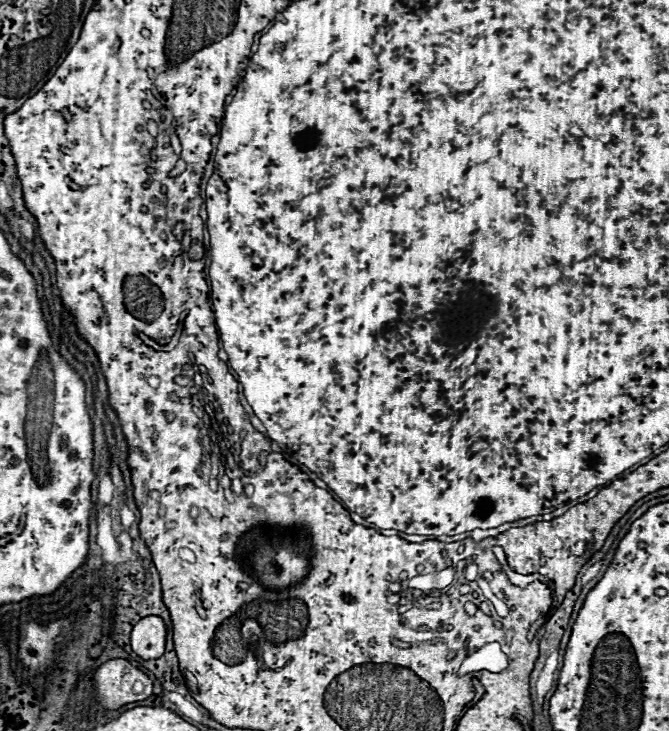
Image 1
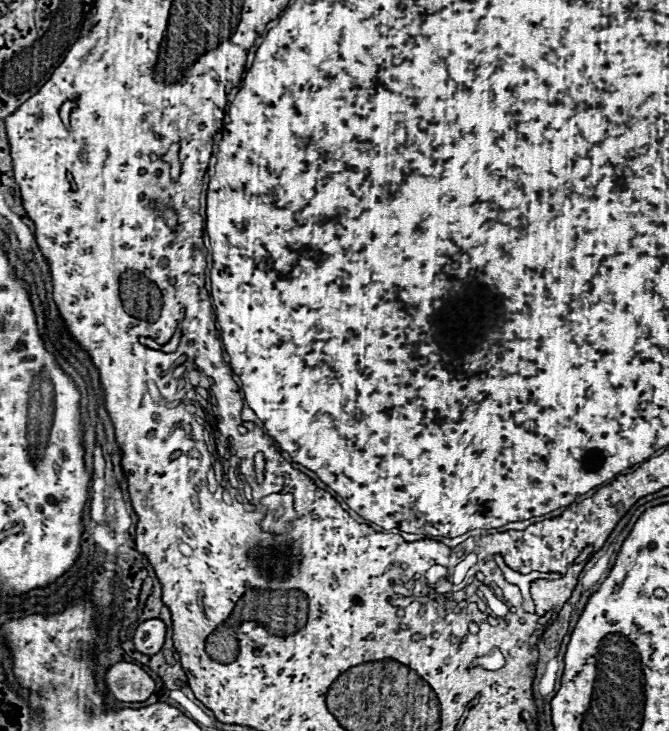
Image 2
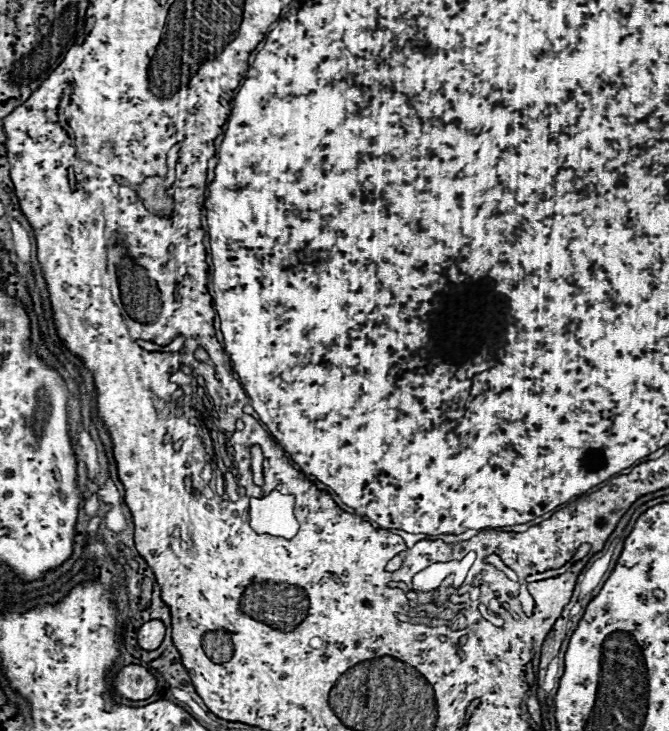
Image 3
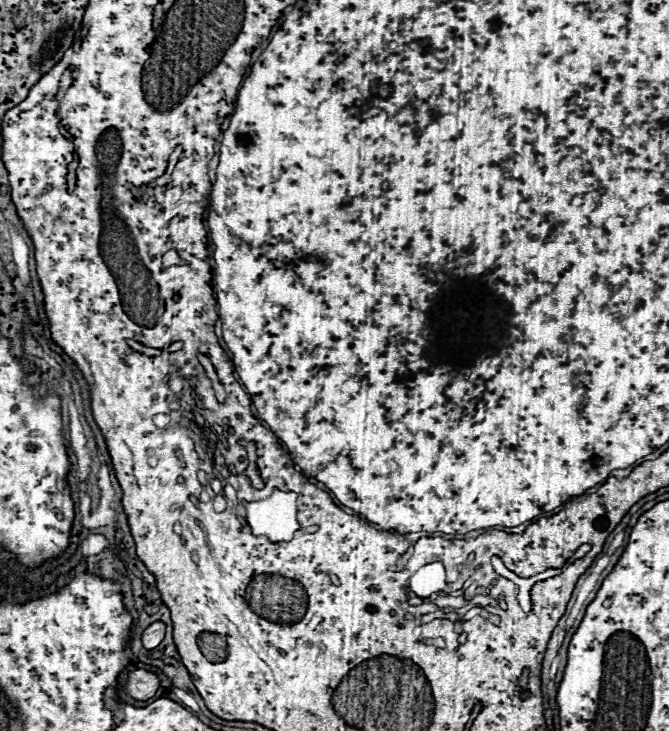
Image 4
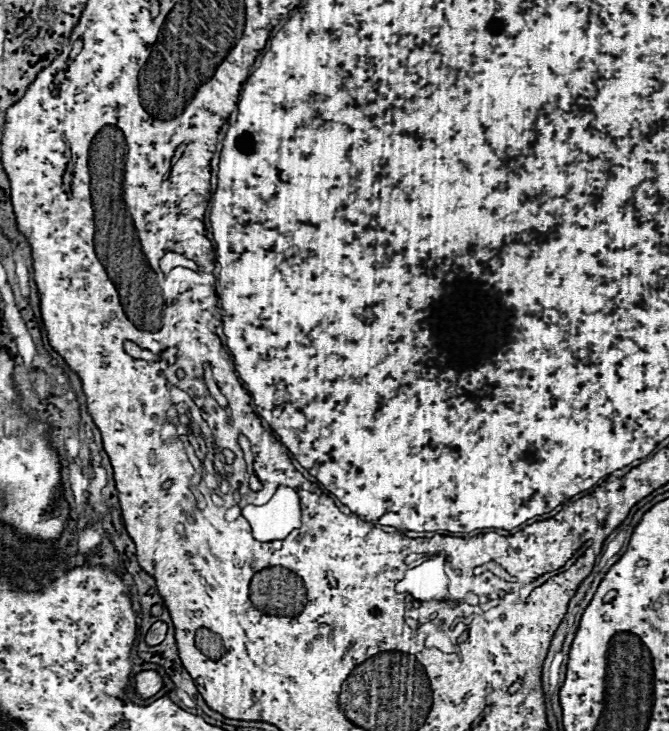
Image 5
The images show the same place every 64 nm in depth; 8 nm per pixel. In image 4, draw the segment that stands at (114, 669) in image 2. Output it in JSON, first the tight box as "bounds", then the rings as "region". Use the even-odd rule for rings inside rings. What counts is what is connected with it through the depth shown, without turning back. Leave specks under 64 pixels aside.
{"bounds":[124,668,160,700],"region":[[[135,668],[126,674],[126,682],[124,682],[124,690],[136,698],[136,700],[148,700],[156,694],[160,686],[160,680],[154,672],[145,669]]]}

